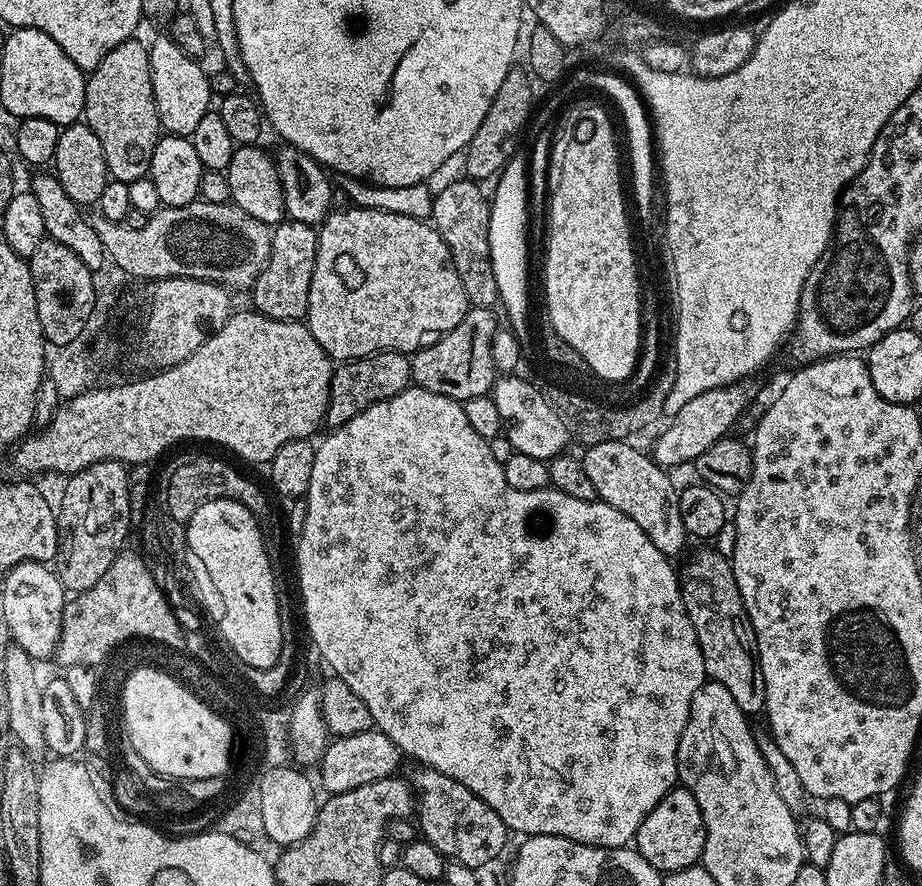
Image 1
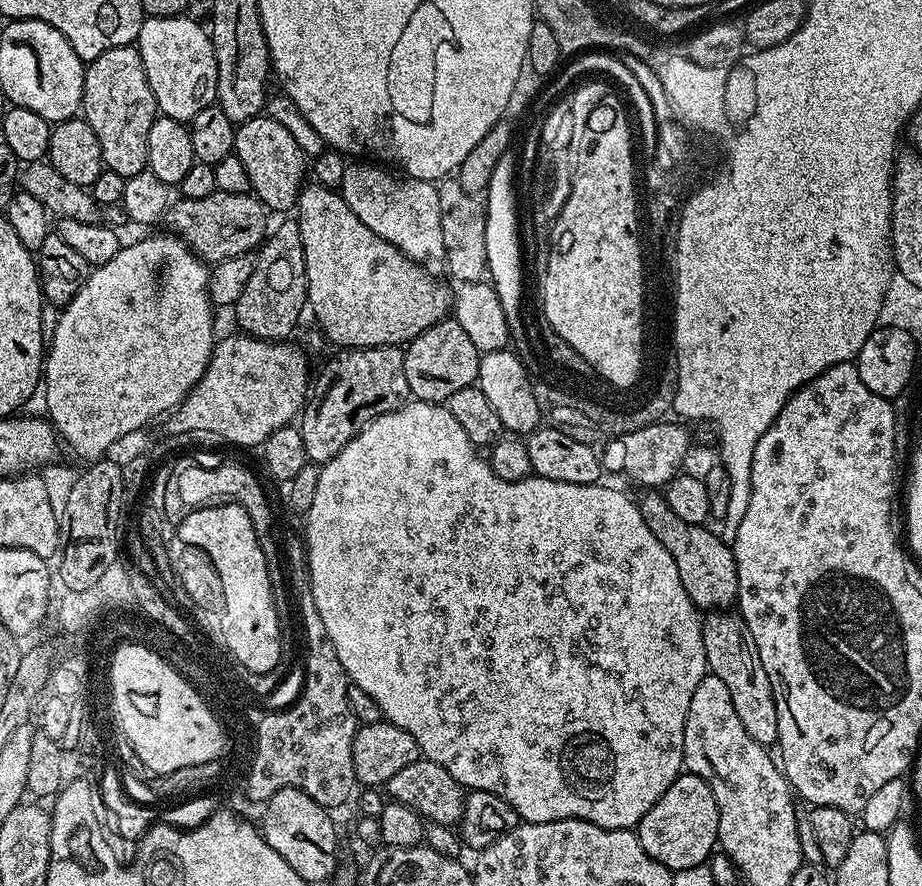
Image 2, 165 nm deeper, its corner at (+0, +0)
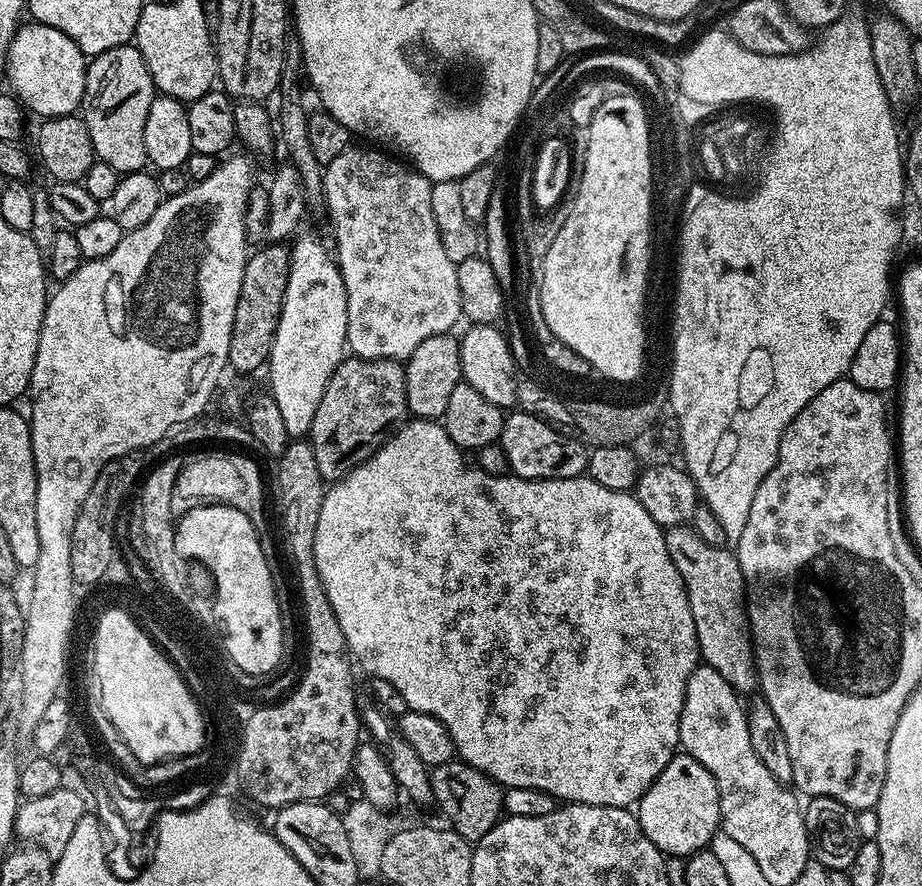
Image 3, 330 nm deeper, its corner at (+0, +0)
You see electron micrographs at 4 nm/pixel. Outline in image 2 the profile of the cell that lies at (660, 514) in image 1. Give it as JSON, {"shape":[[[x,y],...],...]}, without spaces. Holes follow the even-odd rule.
{"shape":[[[648,494],[645,500],[639,501],[639,505],[640,512],[646,518],[646,526],[650,526],[654,538],[658,538],[658,542],[666,546],[670,558],[674,558],[678,578],[682,578],[682,586],[690,602],[700,610],[731,609],[736,604],[738,594],[738,570],[731,547],[717,533],[716,537],[711,527],[678,518],[663,495]]]}

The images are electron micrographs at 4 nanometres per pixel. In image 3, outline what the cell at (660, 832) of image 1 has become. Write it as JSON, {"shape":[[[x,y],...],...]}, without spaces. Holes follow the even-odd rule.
{"shape":[[[677,754],[646,790],[635,814],[646,838],[650,838],[665,857],[687,858],[705,851],[720,828],[718,786],[702,762],[687,754]]]}

